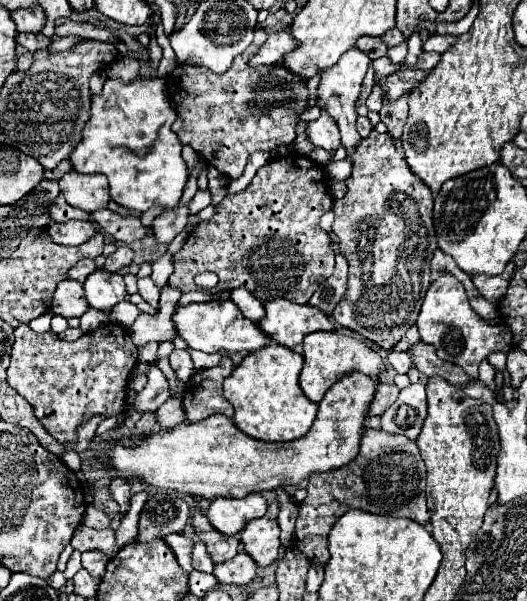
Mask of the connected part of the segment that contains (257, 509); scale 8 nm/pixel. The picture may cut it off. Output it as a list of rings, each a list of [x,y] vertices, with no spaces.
[[[258,493],[244,499],[214,499],[206,511],[208,521],[224,535],[236,535],[250,519],[266,513],[266,499]]]

